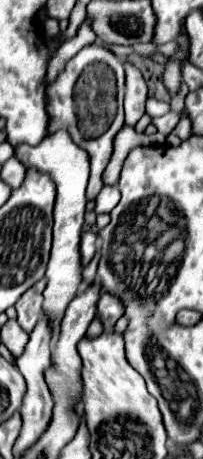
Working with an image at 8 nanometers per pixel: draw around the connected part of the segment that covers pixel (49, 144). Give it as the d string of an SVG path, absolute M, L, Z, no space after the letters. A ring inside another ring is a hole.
M60 129L54 135L48 135L42 139L40 145L20 145L16 147L16 157L26 167L38 167L40 171L52 173L52 179L58 185L58 197L54 207L54 241L52 241L52 253L48 261L46 271L46 289L44 289L44 315L52 329L52 339L60 333L60 321L64 317L64 311L68 303L76 297L78 287L82 283L82 261L80 261L80 235L84 225L84 211L86 211L86 185L88 185L88 173L90 173L90 161L88 155L82 153L82 149Z

